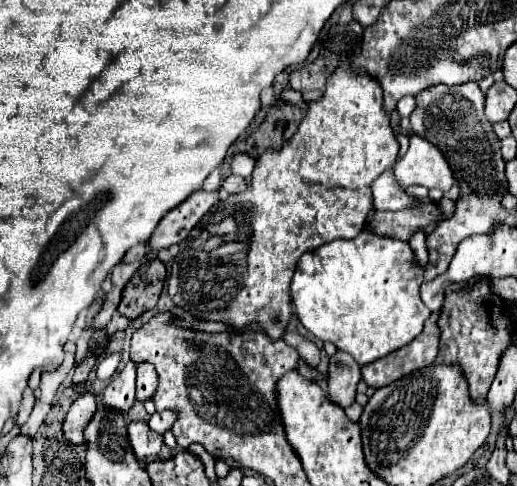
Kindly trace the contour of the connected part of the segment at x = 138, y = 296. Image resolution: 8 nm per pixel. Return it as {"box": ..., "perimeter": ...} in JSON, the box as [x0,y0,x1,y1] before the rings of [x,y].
{"box":[118,258,166,320],"perimeter":[[[158,258],[144,262],[126,284],[118,312],[128,320],[134,320],[142,316],[146,310],[152,310],[160,298],[164,278],[166,266]]]}

